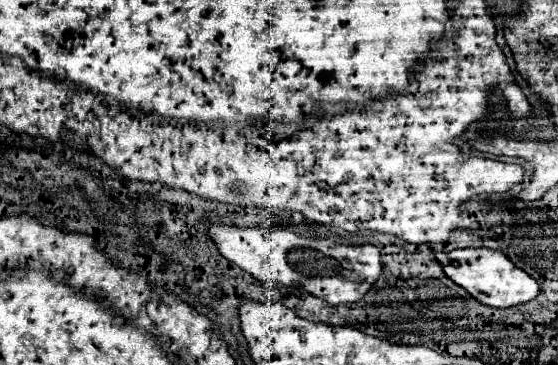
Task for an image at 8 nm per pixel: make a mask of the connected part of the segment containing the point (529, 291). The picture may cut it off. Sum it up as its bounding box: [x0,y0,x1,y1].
[437,249,541,307]

